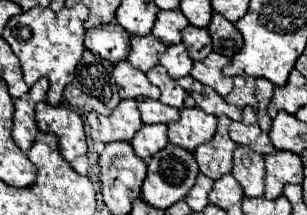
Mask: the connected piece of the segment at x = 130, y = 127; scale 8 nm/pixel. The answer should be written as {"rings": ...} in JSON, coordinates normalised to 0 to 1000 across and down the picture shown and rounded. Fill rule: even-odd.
{"rings":[[[410,460],[410,470],[391,470],[352,544],[313,516],[293,516],[287,581],[293,581],[300,656],[332,656],[332,665],[423,656],[463,591],[463,553],[456,553],[443,470]]]}

